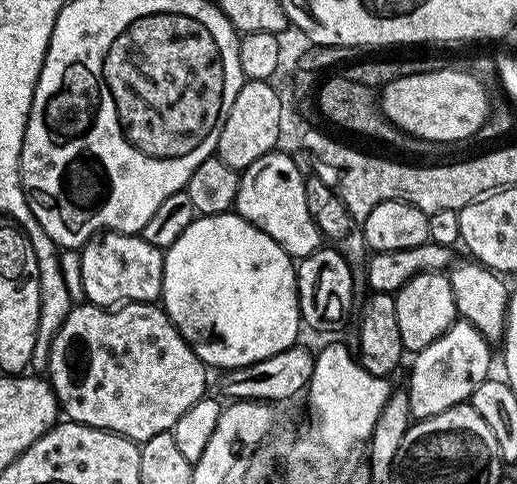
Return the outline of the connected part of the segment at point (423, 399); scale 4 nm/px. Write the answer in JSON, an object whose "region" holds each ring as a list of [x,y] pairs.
{"region":[[[461,318],[455,319],[454,324],[443,336],[436,338],[436,342],[432,342],[413,357],[414,365],[410,368],[410,385],[408,385],[411,417],[414,420],[426,420],[452,406],[467,403],[476,386],[480,386],[480,382],[484,382],[491,375],[490,348],[492,348],[491,341],[485,340],[480,330],[476,330],[476,326]]]}

